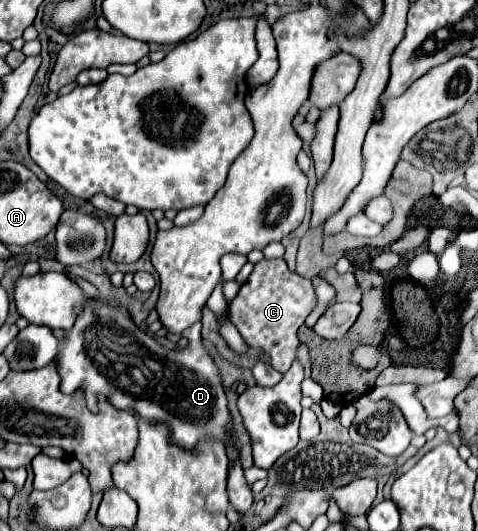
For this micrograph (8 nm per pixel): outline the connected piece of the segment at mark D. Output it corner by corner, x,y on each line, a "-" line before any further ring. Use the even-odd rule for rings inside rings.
85,301
83,313
77,317
77,325
67,333
65,347
59,351
59,375
61,375
61,391
73,393
77,389
85,389
87,407
97,411
97,395
103,393
117,409
133,409
143,419
165,421
173,429
173,443
191,449
201,437
215,437
225,443
229,425
227,397
219,377
219,371
213,359
207,355
201,343
201,323
191,325
183,331
189,339
189,347
183,351
169,351
161,347
151,335
143,333
133,325
129,315
123,309
111,307
107,301

